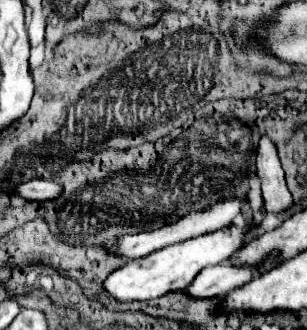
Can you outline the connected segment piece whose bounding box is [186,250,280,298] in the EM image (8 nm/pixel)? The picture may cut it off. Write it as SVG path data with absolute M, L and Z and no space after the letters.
M274 250L268 254L266 260L262 260L256 266L252 266L252 264L208 266L194 278L194 282L186 288L186 292L194 298L210 298L210 296L228 294L228 292L244 286L246 282L250 282L254 276L260 276L260 274L272 270L278 264L278 258L280 258L280 252Z

